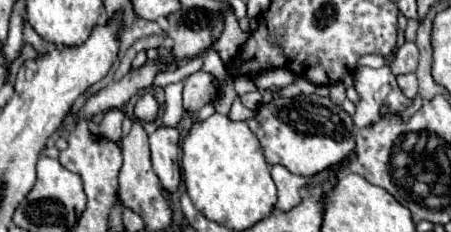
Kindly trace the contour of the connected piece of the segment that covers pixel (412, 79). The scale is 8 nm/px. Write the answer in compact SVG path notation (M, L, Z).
M414 73L402 74L396 77L398 86L404 95L414 97L418 93L418 81Z

